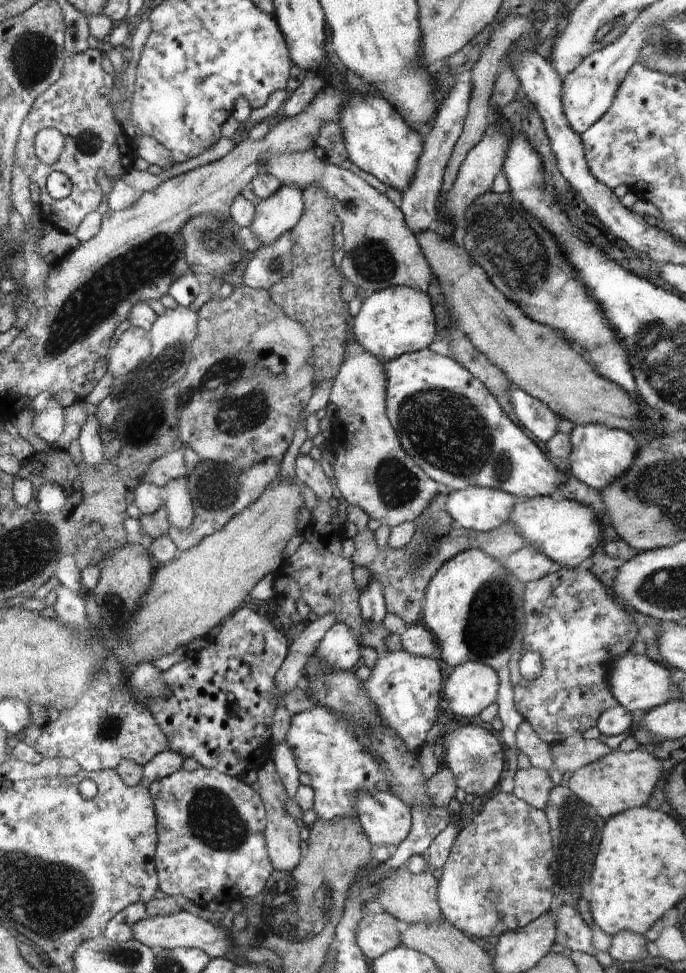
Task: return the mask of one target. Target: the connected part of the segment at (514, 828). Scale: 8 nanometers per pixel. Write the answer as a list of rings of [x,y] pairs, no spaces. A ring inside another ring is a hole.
[[[498,790],[485,800],[482,810],[459,831],[449,859],[439,879],[439,904],[445,920],[464,934],[488,939],[508,931],[524,928],[553,905],[552,841],[548,817],[543,810],[520,800],[513,792]]]

